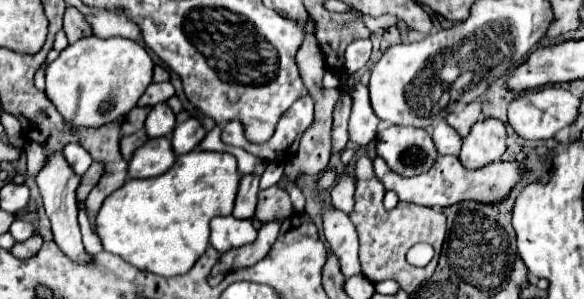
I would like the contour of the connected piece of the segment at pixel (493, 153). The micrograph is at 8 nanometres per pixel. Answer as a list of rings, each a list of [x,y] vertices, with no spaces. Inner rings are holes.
[[[499,119],[477,121],[469,135],[463,139],[459,159],[467,169],[485,167],[487,163],[499,161],[505,153],[505,123]]]

